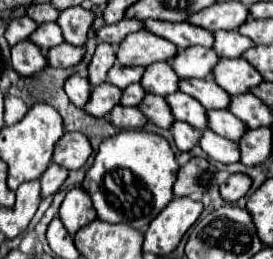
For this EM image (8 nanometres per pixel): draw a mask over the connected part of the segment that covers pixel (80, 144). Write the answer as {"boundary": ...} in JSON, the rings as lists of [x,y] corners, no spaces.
{"boundary":[[[66,132],[54,148],[54,162],[68,170],[76,170],[88,160],[90,154],[92,146],[82,132]]]}

